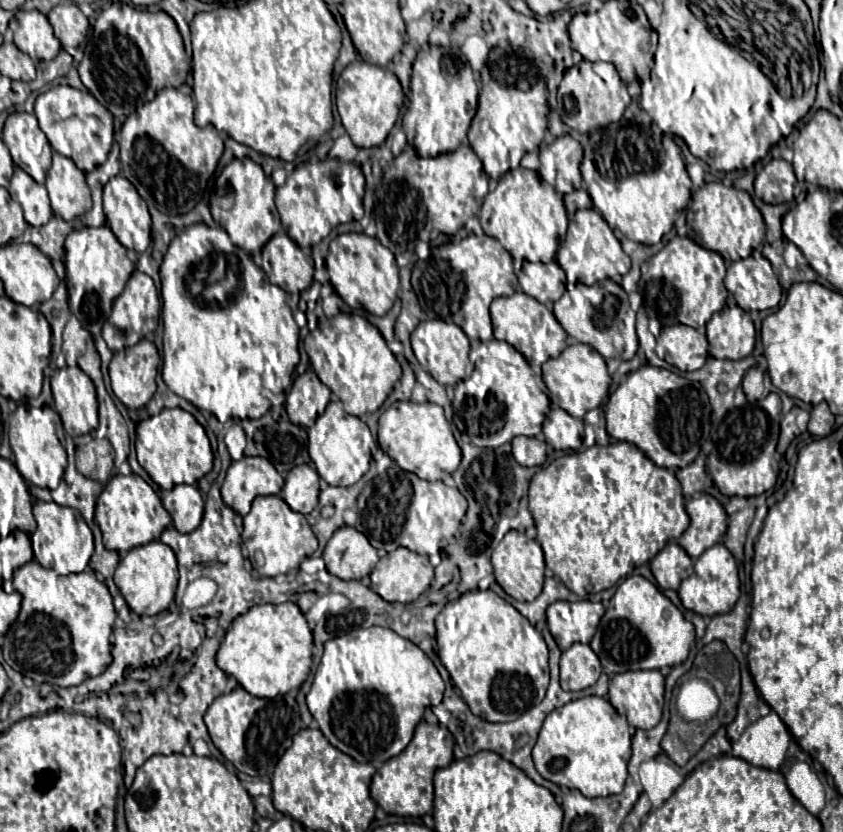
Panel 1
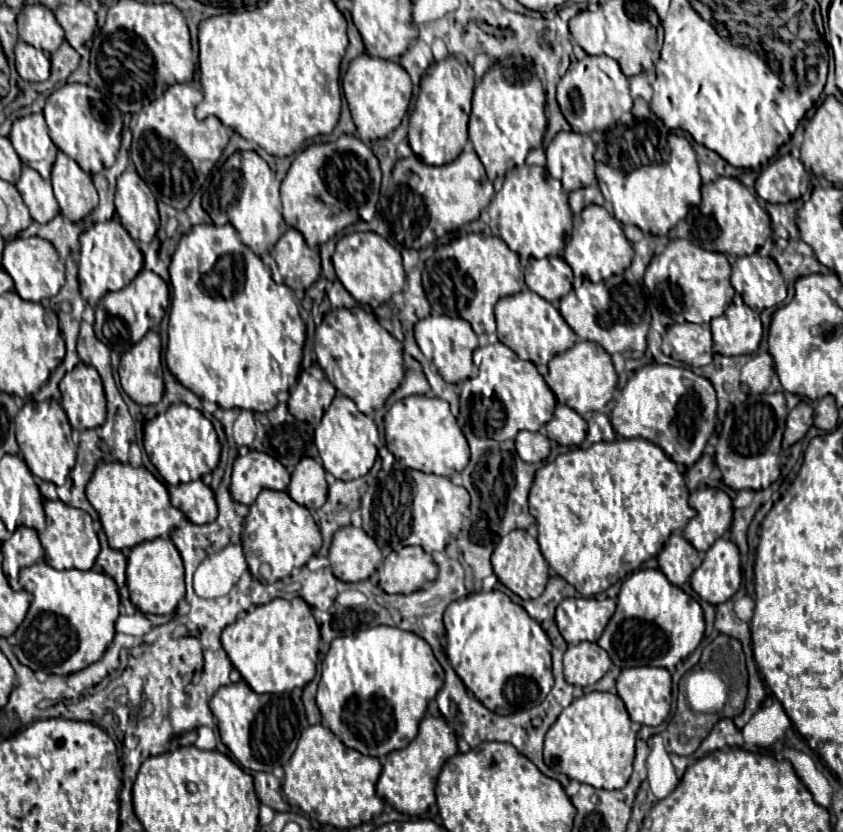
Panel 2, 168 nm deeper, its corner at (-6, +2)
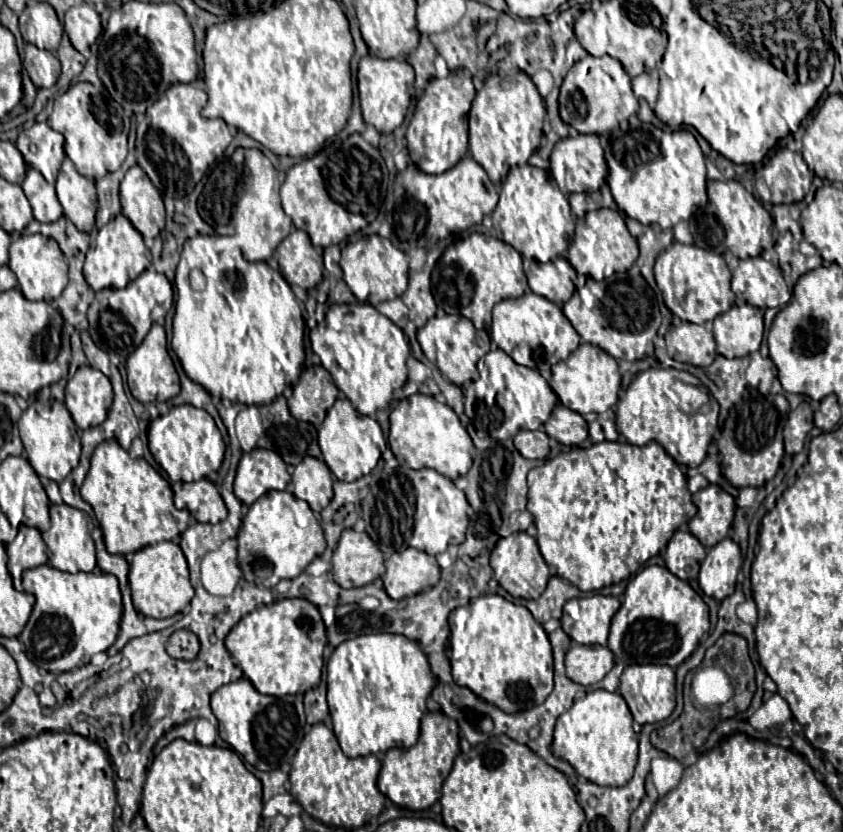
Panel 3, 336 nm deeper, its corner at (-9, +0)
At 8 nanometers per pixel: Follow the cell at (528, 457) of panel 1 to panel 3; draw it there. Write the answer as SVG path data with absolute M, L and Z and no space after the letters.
M519 431L513 437L513 443L527 459L545 459L549 455L549 437L545 431Z

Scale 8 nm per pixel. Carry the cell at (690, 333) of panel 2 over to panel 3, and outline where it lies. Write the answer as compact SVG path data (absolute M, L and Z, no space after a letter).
M683 321L681 325L672 327L665 335L668 355L695 367L709 367L717 355L712 326L712 321L703 325Z

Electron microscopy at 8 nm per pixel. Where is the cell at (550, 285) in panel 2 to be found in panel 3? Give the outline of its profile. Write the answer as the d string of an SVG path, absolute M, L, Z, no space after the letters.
M563 255L547 263L531 261L527 271L531 291L557 305L563 305L567 299L571 299L575 291L571 277L576 276L576 271Z

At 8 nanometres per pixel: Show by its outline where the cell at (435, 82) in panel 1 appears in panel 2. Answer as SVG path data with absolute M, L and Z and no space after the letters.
M448 55L446 59L432 63L428 73L420 81L420 92L414 104L414 115L422 117L420 123L420 139L422 151L420 159L428 165L444 165L454 161L466 141L468 141L468 121L472 111L472 93L474 93L474 71L456 55Z

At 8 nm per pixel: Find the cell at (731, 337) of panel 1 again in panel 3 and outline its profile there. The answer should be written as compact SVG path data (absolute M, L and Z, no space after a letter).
M737 303L713 321L717 353L735 359L757 351L764 334L764 310Z

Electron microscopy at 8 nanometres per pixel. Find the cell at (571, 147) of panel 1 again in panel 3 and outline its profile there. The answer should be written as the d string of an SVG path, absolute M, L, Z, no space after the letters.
M580 134L559 141L550 156L550 176L564 193L590 193L597 191L607 179L607 163L603 157L603 149L599 145L599 137L595 134Z

